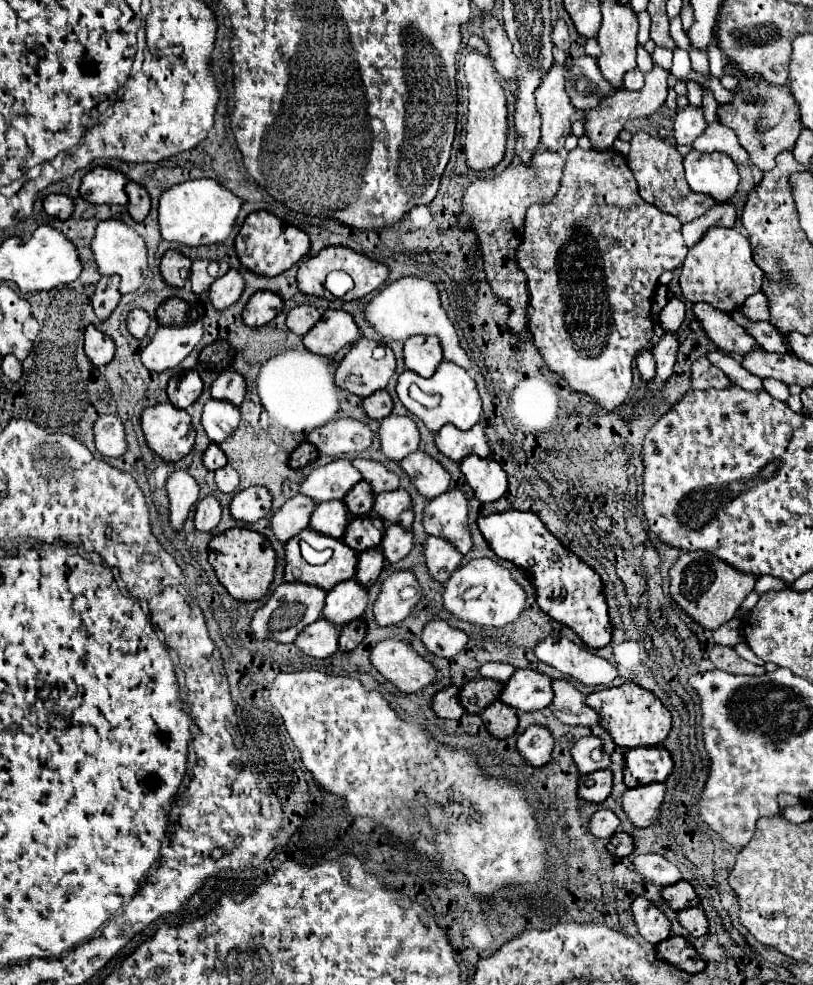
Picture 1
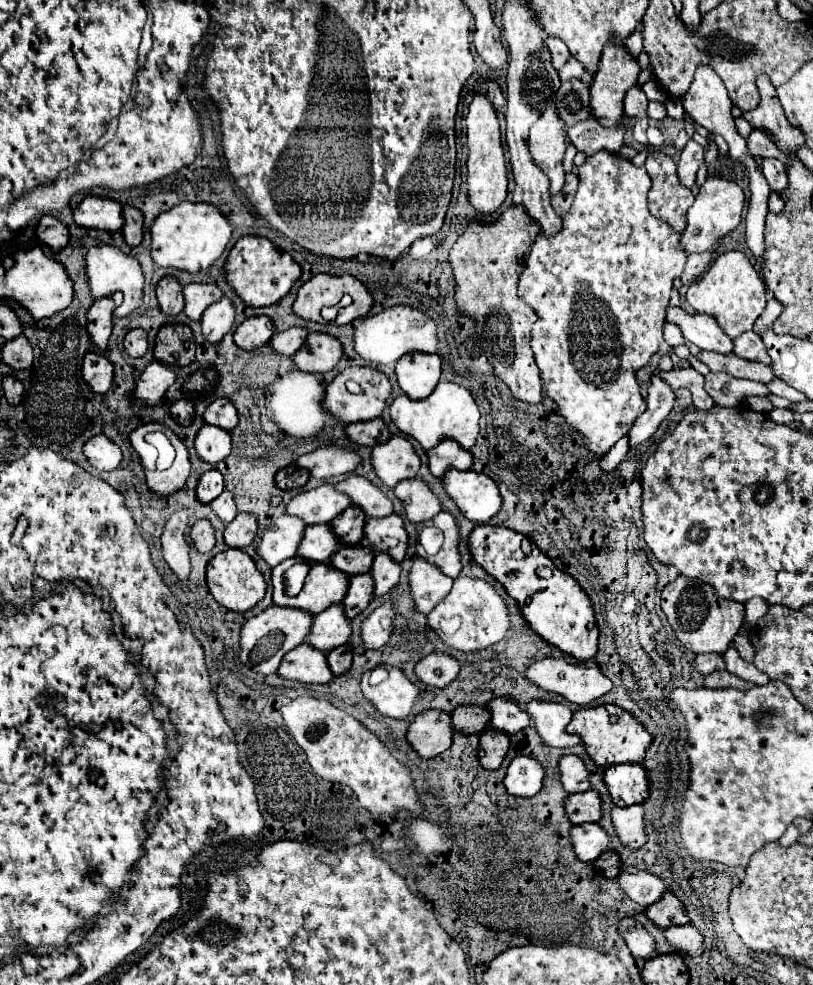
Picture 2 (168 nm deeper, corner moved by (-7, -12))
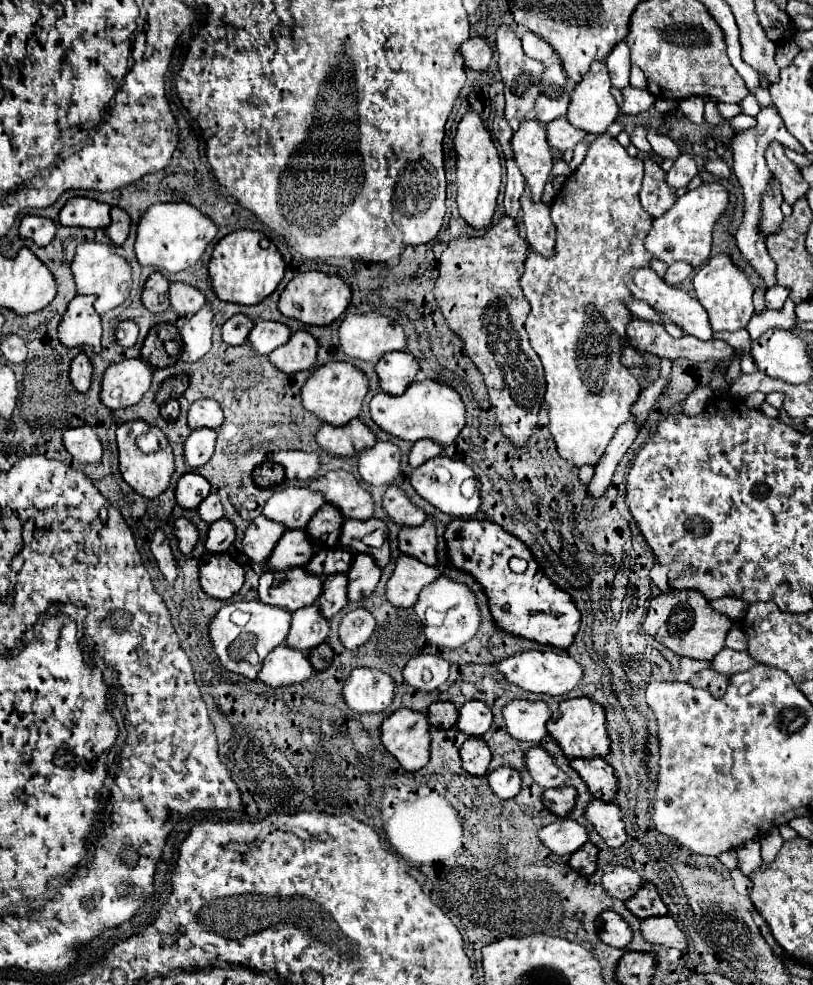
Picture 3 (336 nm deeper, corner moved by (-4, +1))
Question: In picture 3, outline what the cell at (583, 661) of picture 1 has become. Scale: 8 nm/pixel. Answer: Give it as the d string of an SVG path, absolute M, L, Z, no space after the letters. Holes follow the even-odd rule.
M523 651L497 663L497 669L507 677L507 681L519 685L521 689L547 695L565 695L573 691L583 679L583 667L573 657L555 651Z

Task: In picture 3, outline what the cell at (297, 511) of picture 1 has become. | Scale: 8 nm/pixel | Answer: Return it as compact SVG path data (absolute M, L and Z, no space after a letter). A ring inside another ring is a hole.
M255 517L243 537L243 553L255 561L255 563L265 563L269 561L279 537L283 535L283 523L271 521L269 517Z

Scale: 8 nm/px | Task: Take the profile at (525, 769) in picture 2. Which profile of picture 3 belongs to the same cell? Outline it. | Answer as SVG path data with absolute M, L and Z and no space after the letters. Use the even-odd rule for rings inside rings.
M501 765L499 769L489 773L491 791L501 799L511 799L521 791L521 775L517 769Z

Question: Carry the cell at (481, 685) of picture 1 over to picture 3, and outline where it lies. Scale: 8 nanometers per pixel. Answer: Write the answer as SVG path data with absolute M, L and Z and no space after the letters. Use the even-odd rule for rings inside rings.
M451 701L433 703L427 709L427 715L429 715L431 725L435 725L439 729L451 729L451 727L455 727L455 721L459 719L459 711Z

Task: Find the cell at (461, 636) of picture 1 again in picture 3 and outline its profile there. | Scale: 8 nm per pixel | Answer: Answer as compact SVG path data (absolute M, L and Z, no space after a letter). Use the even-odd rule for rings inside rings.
M421 653L407 661L407 665L403 669L403 677L415 689L433 691L441 683L445 683L445 679L449 675L449 665L451 663L439 655Z

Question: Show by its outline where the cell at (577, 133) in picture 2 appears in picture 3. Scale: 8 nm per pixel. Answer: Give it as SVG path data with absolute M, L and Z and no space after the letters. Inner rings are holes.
M565 117L547 123L547 139L549 139L549 145L555 147L555 149L559 149L559 151L573 149L577 143L583 141L585 135L587 135L585 131L573 127Z

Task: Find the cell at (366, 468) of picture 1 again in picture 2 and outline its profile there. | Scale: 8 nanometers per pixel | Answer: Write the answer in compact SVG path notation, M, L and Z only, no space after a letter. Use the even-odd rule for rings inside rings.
M348 476L334 486L346 494L354 506L360 506L368 518L386 518L392 514L392 502L364 476Z

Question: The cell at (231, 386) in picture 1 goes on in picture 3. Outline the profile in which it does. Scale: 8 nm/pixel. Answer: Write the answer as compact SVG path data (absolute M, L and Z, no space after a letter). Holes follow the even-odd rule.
M197 399L187 413L187 421L191 429L197 427L211 427L217 429L223 423L223 411L221 405L215 399Z

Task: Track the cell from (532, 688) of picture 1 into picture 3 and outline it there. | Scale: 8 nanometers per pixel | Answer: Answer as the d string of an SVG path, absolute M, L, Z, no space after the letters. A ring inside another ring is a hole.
M471 699L459 709L459 721L455 727L467 735L483 735L485 731L489 731L491 723L493 723L493 713L487 707L487 703Z

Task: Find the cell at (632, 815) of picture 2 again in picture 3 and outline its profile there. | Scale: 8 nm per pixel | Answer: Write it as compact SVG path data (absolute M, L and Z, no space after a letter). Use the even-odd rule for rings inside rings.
M593 799L585 809L585 815L609 847L621 847L627 841L629 835L623 823L621 807L617 803L605 803L605 801Z

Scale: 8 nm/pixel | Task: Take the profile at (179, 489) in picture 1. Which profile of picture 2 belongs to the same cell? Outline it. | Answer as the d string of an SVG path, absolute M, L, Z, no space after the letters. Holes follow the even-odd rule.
M180 510L172 514L172 518L166 522L162 532L162 554L168 564L168 568L178 576L180 582L184 582L190 574L190 560L188 560L188 544L184 538L188 526L188 512Z

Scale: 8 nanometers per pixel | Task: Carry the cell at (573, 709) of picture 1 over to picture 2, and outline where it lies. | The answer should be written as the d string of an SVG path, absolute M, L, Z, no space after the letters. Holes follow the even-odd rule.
M532 700L526 704L526 712L532 718L536 734L546 742L546 746L554 748L570 748L580 744L580 738L566 732L568 722L572 720L572 710L566 704L556 702L538 702Z

